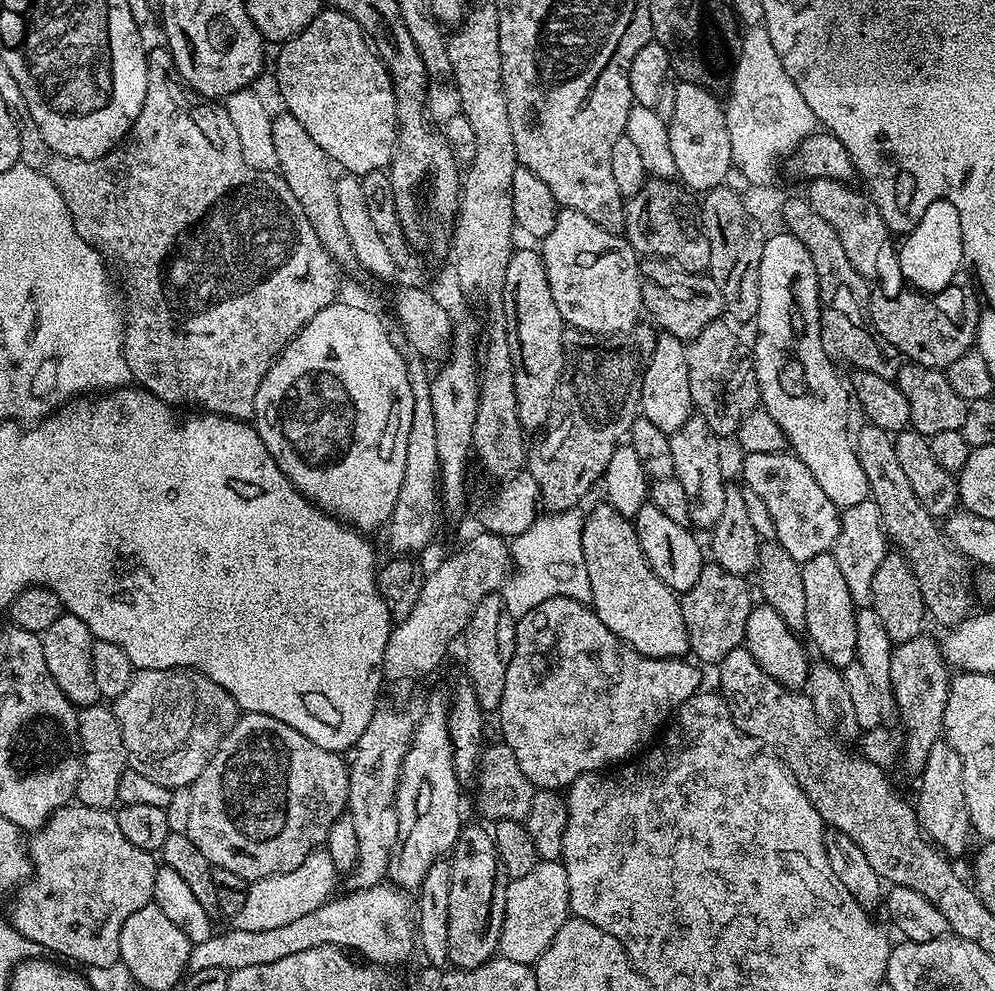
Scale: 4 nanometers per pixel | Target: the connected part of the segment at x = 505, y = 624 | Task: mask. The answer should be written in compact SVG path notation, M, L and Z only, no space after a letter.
M493 594L478 602L462 633L463 640L463 675L474 686L481 710L485 714L495 713L502 702L502 690L506 690L506 670L516 645L516 620L506 610L503 595Z

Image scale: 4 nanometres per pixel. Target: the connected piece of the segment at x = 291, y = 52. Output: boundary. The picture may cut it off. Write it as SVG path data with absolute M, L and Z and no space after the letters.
M325 7L297 36L292 36L279 45L277 52L280 53L276 56L276 84L280 87L281 98L284 99L283 107L294 118L298 118L298 122L302 122L302 130L306 130L306 134L310 134L310 138L314 138L314 142L318 146L322 146L322 150L328 156L329 161L336 166L341 164L345 173L357 178L364 176L367 172L387 169L388 163L392 161L392 152L396 148L396 133L398 131L396 92L392 88L392 76L388 73L388 68L376 55L368 37L358 26L358 22L354 22L354 18L350 18L336 8Z

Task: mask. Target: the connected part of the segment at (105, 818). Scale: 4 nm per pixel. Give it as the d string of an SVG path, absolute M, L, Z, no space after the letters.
M65 806L60 808L53 816L48 817L44 821L42 827L35 829L31 833L32 840L30 836L26 847L28 856L32 860L32 874L15 890L14 895L11 897L12 916L10 915L10 923L14 930L18 930L18 934L30 938L30 942L37 944L45 953L55 954L57 957L65 956L65 958L60 958L68 962L75 962L77 965L88 964L87 967L89 969L105 968L111 964L120 963L120 939L122 938L122 926L126 922L126 918L130 918L130 914L134 914L134 910L142 910L142 906L153 903L152 891L154 890L154 878L156 877L158 860L153 853L146 850L138 850L138 846L131 844L122 835L122 830L118 827L115 815L109 809L86 808L83 806L72 807Z

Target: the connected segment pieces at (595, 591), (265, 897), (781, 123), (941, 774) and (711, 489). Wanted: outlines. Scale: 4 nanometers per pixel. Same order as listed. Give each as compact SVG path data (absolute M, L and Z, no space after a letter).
M607 502L600 505L584 518L582 532L582 554L586 558L586 574L590 574L591 607L602 618L602 622L618 639L638 654L649 656L652 660L665 658L684 658L689 655L686 622L680 609L681 597L673 592L654 570L650 570L650 562L642 554L642 546L638 542L635 523L629 517L618 514Z
M326 850L311 852L292 872L283 872L277 876L267 876L261 880L251 881L248 885L246 903L234 918L234 926L238 930L271 930L278 926L286 926L296 918L309 914L323 906L333 895L332 887L336 884L338 873L334 862L330 862L330 854Z
M751 25L743 33L728 94L730 98L725 103L725 116L733 167L738 172L740 170L749 185L767 187L776 176L780 160L789 157L805 137L813 135L818 125L816 116L799 93L797 84L786 74L782 60L770 40L768 29L763 25Z
M938 742L926 758L926 766L918 774L920 793L914 799L916 821L925 836L949 858L957 858L968 844L968 832L973 831L964 797L964 771L958 754L947 742Z
M693 414L677 432L669 435L668 441L670 454L674 457L674 476L678 482L682 482L682 490L686 490L692 524L705 530L715 528L726 507L726 481L724 472L720 469L721 437L716 435L704 416Z

